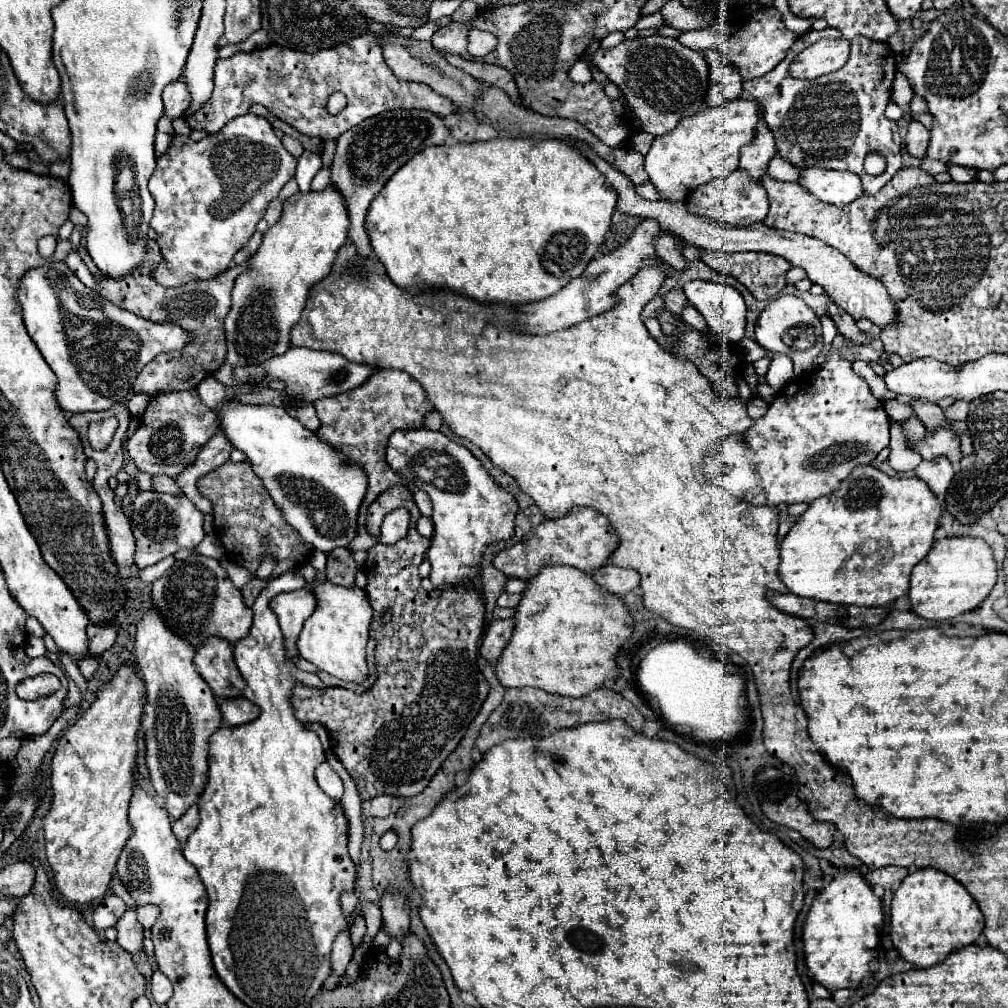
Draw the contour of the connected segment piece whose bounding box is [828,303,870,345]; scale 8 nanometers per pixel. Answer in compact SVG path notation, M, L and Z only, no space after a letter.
M830 303L830 305L828 305L828 311L830 311L830 317L832 317L832 321L836 323L838 331L840 331L844 337L852 339L856 345L864 345L864 343L870 341L866 335L862 335L862 333L858 331L856 321L854 321L846 311L842 311L838 305L832 305L832 303Z

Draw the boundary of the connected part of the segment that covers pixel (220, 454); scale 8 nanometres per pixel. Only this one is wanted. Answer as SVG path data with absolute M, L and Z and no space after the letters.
M216 433L216 435L200 449L198 457L194 459L194 463L190 463L190 465L176 477L178 487L180 487L198 507L202 507L202 513L206 515L206 519L204 519L204 531L206 531L206 533L210 533L212 527L214 527L214 523L212 523L212 505L210 505L208 499L204 499L204 497L198 493L196 481L198 481L200 477L204 477L206 473L210 473L210 471L218 469L220 465L224 465L224 463L228 461L228 457L230 457L230 451L232 451L232 447L230 447L228 439L226 439L222 433Z

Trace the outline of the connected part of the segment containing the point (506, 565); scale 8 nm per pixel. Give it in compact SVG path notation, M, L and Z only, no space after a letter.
M574 507L560 519L546 519L540 523L532 535L524 537L522 543L498 551L492 563L496 569L504 571L504 575L524 581L532 579L544 565L572 565L590 573L606 563L616 543L618 537L604 515L591 508Z

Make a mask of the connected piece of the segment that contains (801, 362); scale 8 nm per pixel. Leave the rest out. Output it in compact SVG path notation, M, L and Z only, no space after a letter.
M780 295L778 299L770 301L766 309L760 313L756 321L756 343L772 353L788 355L794 361L794 373L802 375L812 369L814 359L820 355L824 347L822 339L822 325L816 317L816 313L796 295Z

